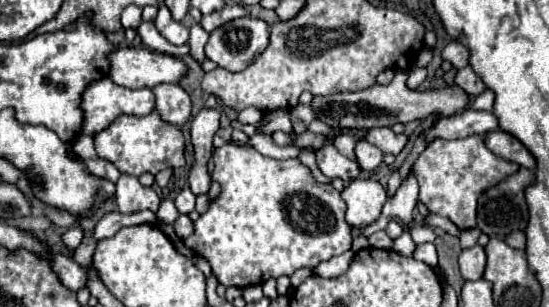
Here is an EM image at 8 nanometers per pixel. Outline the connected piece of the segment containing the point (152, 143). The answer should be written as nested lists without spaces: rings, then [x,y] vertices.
[[[154,110],[148,116],[118,116],[106,130],[94,136],[96,154],[104,160],[110,160],[122,174],[140,176],[144,172],[158,174],[164,168],[182,168],[184,158],[184,134],[180,126],[164,122]]]

